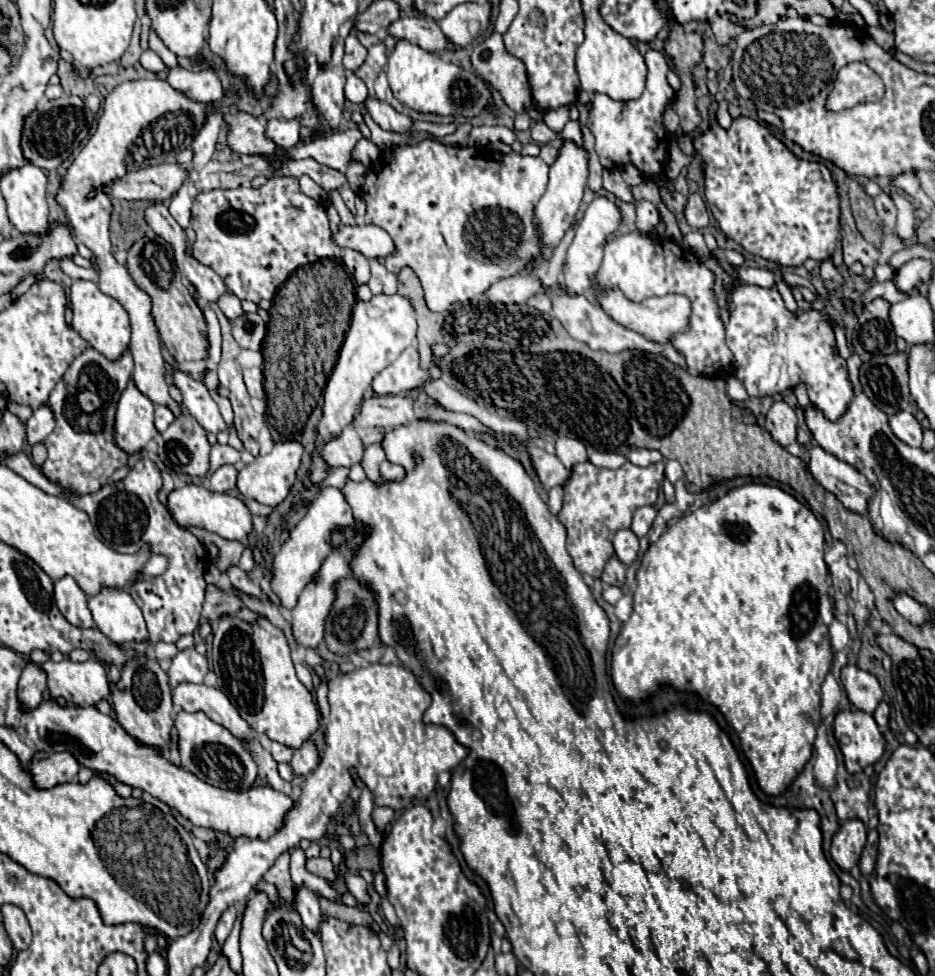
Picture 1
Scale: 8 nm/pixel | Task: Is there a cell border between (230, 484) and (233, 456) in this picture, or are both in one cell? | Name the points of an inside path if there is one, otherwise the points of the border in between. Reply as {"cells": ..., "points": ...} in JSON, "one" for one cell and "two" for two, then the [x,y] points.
{"cells":"two","points":[[209,473],[214,472],[214,470],[217,470],[219,467],[225,466],[226,464],[235,465]]}

